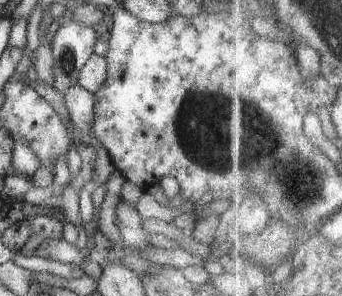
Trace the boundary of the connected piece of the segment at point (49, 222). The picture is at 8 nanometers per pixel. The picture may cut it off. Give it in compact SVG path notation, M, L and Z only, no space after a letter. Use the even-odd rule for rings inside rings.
M26 217L31 230L30 239L24 243L21 253L24 256L34 256L38 247L44 245L46 241L51 239L63 239L62 221L53 219L52 217Z

